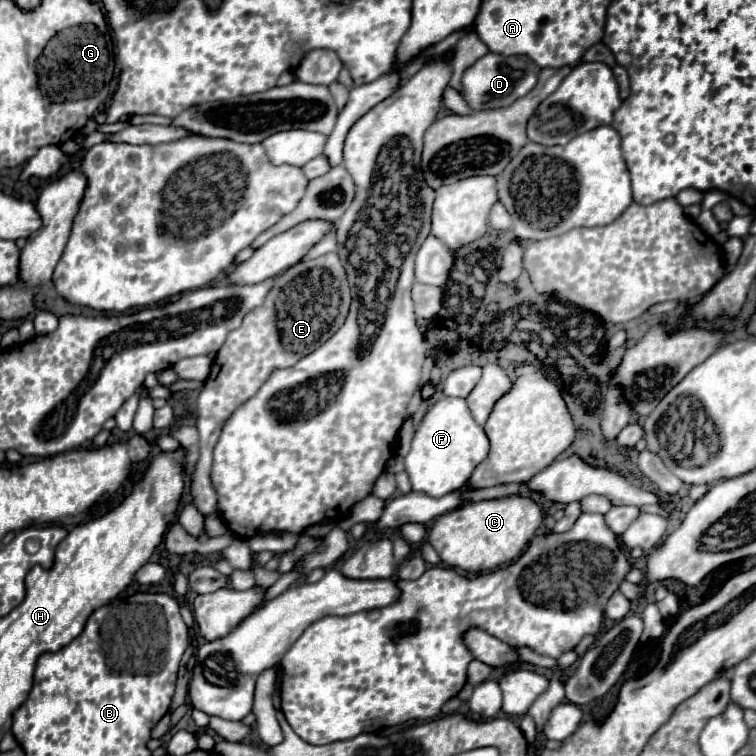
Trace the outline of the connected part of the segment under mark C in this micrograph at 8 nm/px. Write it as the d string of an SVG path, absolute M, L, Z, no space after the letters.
M519 495L465 503L461 509L449 511L435 519L433 527L429 529L427 541L433 545L447 567L459 567L479 575L517 561L517 557L521 557L525 547L535 537L541 521L541 507L531 499Z

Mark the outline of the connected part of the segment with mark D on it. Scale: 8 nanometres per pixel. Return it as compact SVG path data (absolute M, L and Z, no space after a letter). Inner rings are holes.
M487 53L485 57L477 59L475 65L471 65L463 75L463 99L469 103L473 111L481 109L493 109L493 107L505 107L511 105L515 99L527 95L539 75L539 67L529 61L529 57L503 57L497 53Z

